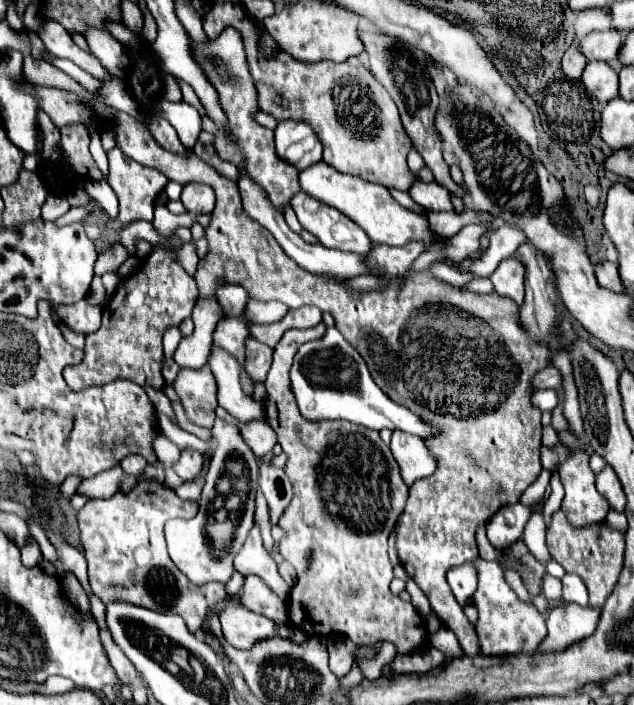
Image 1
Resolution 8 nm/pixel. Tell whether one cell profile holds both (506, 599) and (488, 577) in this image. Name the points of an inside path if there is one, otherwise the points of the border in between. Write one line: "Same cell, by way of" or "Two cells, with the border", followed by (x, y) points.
Same cell, by way of (500, 596)

